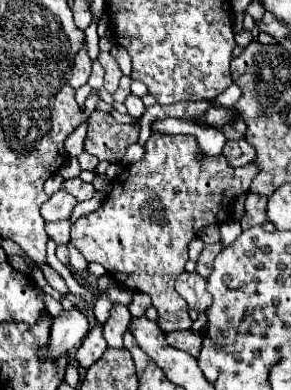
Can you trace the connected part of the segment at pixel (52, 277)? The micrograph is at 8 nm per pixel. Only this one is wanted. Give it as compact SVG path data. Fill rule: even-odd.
M38 265L38 267L44 271L44 277L46 277L46 281L50 283L52 289L56 289L56 291L62 293L62 295L68 295L68 287L66 287L64 279L62 279L50 265Z

